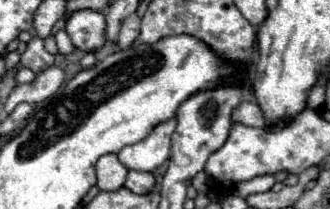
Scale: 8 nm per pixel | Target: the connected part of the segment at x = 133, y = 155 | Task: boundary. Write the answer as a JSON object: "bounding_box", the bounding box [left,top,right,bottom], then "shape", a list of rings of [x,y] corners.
{"bounding_box":[118,120,176,172],"shape":[[[176,120],[164,122],[152,130],[148,138],[144,138],[138,144],[124,146],[118,152],[118,160],[128,170],[142,170],[142,172],[154,172],[158,166],[162,166],[170,156],[170,136],[176,128]]]}

